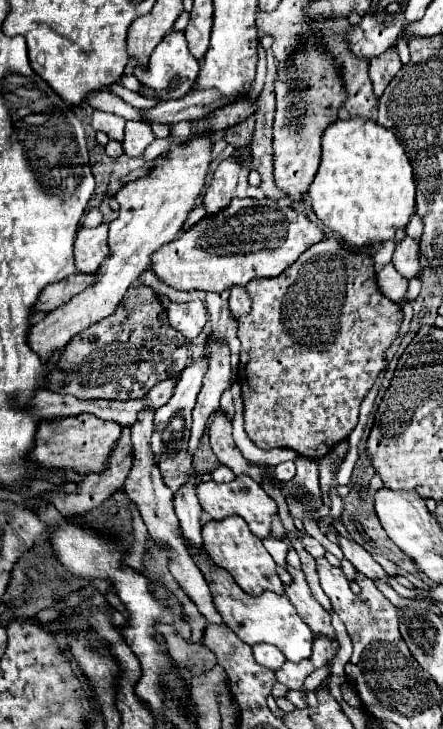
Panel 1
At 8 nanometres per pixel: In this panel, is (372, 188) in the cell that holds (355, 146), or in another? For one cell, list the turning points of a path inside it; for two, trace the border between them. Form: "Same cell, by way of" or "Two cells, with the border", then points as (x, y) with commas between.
Same cell, by way of (363, 155)

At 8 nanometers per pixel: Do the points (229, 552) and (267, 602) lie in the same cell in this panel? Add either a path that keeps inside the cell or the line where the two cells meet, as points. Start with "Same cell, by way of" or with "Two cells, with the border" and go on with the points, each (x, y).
Two cells, with the border (203, 548), (206, 548), (212, 561), (226, 569), (234, 578), (234, 581), (246, 593), (258, 596), (264, 591), (273, 591), (279, 594), (285, 592)

